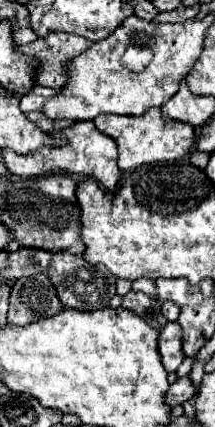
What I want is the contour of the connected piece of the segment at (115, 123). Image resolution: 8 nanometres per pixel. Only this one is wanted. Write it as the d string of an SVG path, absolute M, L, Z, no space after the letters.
M153 107L147 109L147 113L139 117L131 115L99 115L95 117L95 127L109 135L117 143L117 159L119 159L119 169L135 169L139 165L173 163L175 159L181 159L189 155L193 141L195 141L195 129L193 125L181 123L181 121L171 121L161 117L161 109Z

